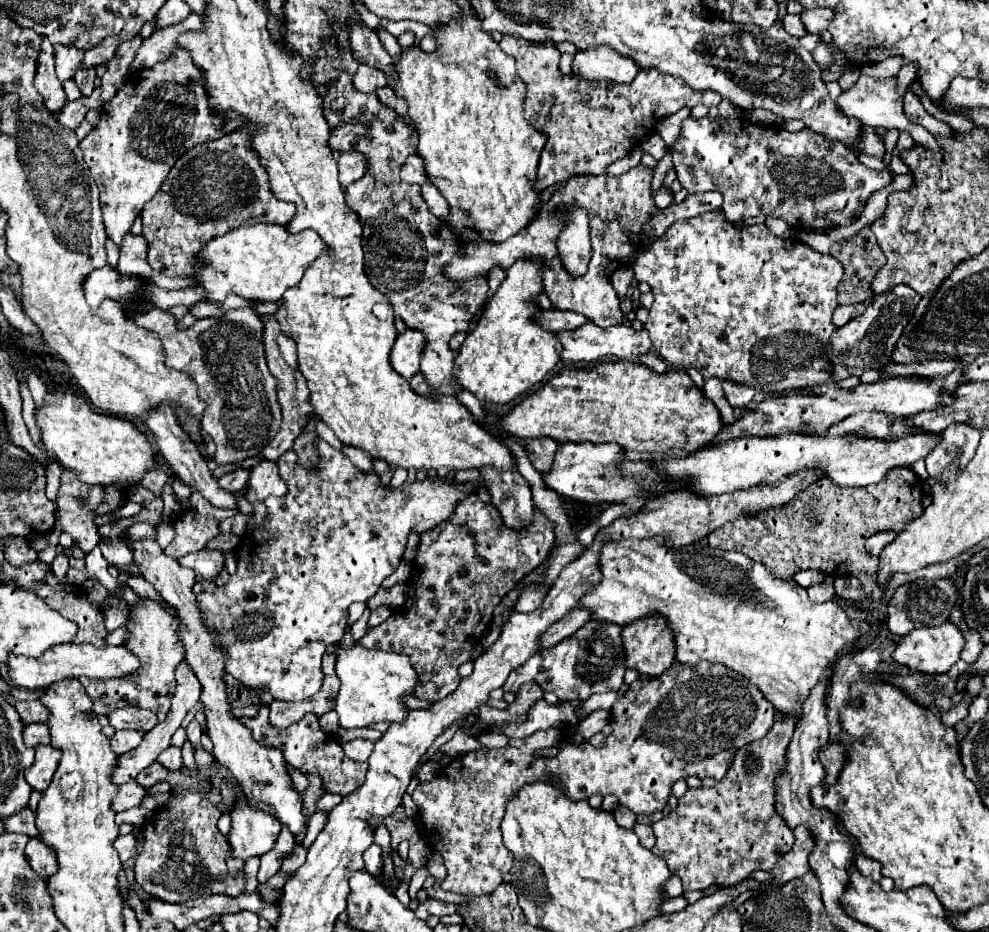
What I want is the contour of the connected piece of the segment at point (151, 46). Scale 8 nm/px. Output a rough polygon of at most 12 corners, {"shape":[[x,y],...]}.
{"shape":[[191,13],[173,27],[155,31],[141,43],[131,71],[165,61],[185,29],[201,29],[201,17]]}

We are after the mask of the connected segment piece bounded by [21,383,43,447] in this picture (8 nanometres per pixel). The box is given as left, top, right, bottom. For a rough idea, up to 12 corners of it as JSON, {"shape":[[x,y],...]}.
{"shape":[[21,383],[21,399],[23,399],[23,419],[31,433],[31,439],[39,443],[39,429],[33,421],[33,397],[27,385]]}

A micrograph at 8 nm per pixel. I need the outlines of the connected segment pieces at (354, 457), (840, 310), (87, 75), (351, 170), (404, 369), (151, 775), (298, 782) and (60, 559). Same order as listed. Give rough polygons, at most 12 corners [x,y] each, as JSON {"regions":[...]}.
{"regions":[[[343,445],[341,453],[361,471],[373,471],[369,453]],[[839,305],[833,313],[837,327],[851,321],[855,307]],[[95,69],[77,71],[73,81],[83,97],[93,91]],[[339,153],[341,185],[365,175],[359,153]],[[423,333],[397,335],[389,363],[401,377],[419,371]],[[159,763],[139,773],[137,783],[151,787],[163,781],[169,771]],[[287,764],[293,787],[303,795],[307,777],[299,769]],[[57,555],[51,573],[63,579],[69,569],[67,557]]]}

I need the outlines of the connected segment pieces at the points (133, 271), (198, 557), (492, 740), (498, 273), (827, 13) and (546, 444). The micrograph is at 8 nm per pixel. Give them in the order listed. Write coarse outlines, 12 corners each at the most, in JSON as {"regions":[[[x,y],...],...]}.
{"regions":[[[125,235],[117,271],[137,279],[151,277],[147,241]],[[197,551],[177,559],[203,579],[225,565],[221,551]],[[485,733],[481,743],[489,749],[505,747],[507,737],[497,733]],[[491,269],[488,275],[489,291],[486,301],[505,279],[503,269]],[[809,9],[801,13],[807,33],[827,29],[831,9]],[[531,439],[525,449],[539,473],[551,469],[557,441]]]}

